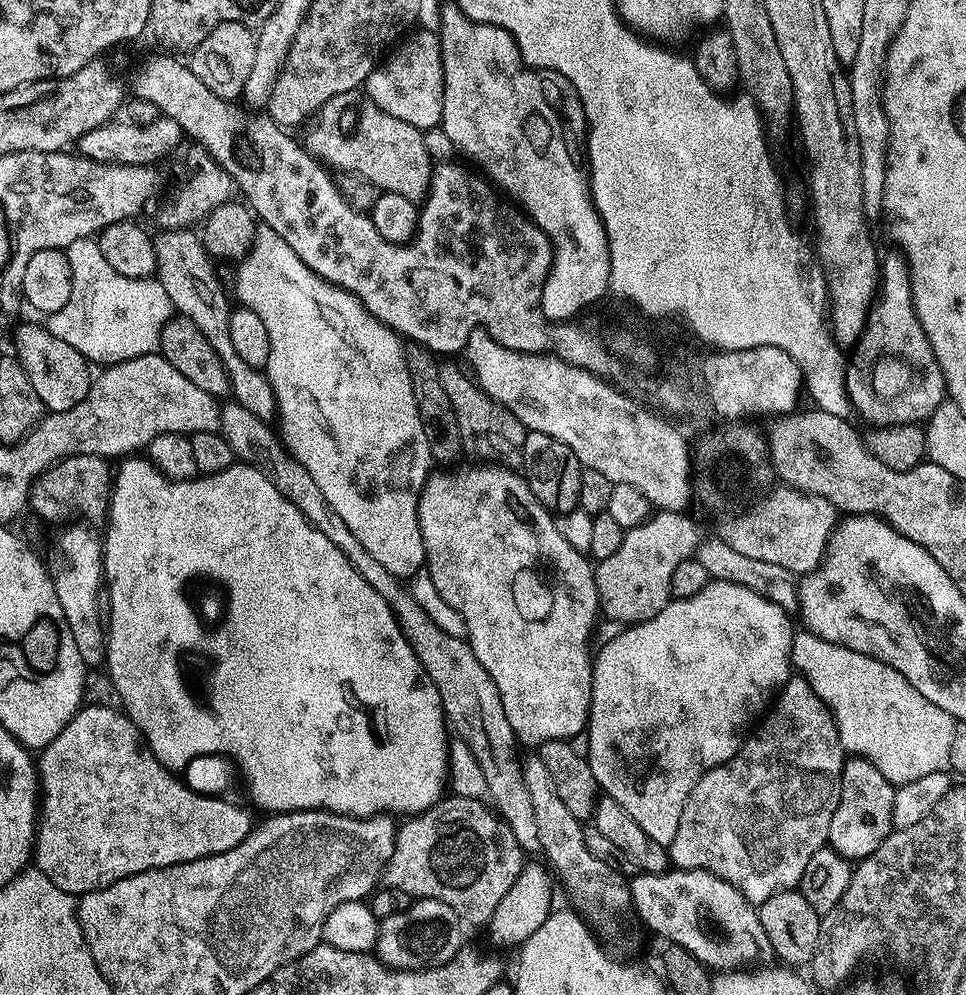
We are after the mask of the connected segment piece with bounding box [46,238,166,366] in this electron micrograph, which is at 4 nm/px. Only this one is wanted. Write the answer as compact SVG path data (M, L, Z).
M92 238L70 242L66 255L72 279L70 298L62 310L47 317L47 332L72 346L93 365L111 366L149 355L158 336L158 326L166 319L165 313L152 312L153 281L118 275L102 258L99 243Z

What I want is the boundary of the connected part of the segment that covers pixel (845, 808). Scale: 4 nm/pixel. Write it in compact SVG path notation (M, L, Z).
M848 758L844 761L840 779L838 810L830 818L827 847L833 848L838 855L850 862L865 860L894 830L894 794L896 788L868 760Z

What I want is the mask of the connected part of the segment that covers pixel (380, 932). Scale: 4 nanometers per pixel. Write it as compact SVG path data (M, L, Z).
M413 899L404 911L390 914L390 918L379 921L378 925L374 955L387 968L401 968L403 972L437 968L450 962L462 946L462 921L456 917L454 910L450 910L450 906L446 906L446 902Z

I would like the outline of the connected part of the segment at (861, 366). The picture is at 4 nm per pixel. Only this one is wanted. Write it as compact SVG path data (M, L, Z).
M899 251L883 253L879 261L880 282L876 299L868 310L868 321L864 323L864 331L860 333L851 353L852 361L844 372L844 390L851 411L856 411L872 428L894 428L899 424L920 424L927 421L934 410L946 399L944 375L934 358L934 352L922 324L914 310L912 287L908 262Z

